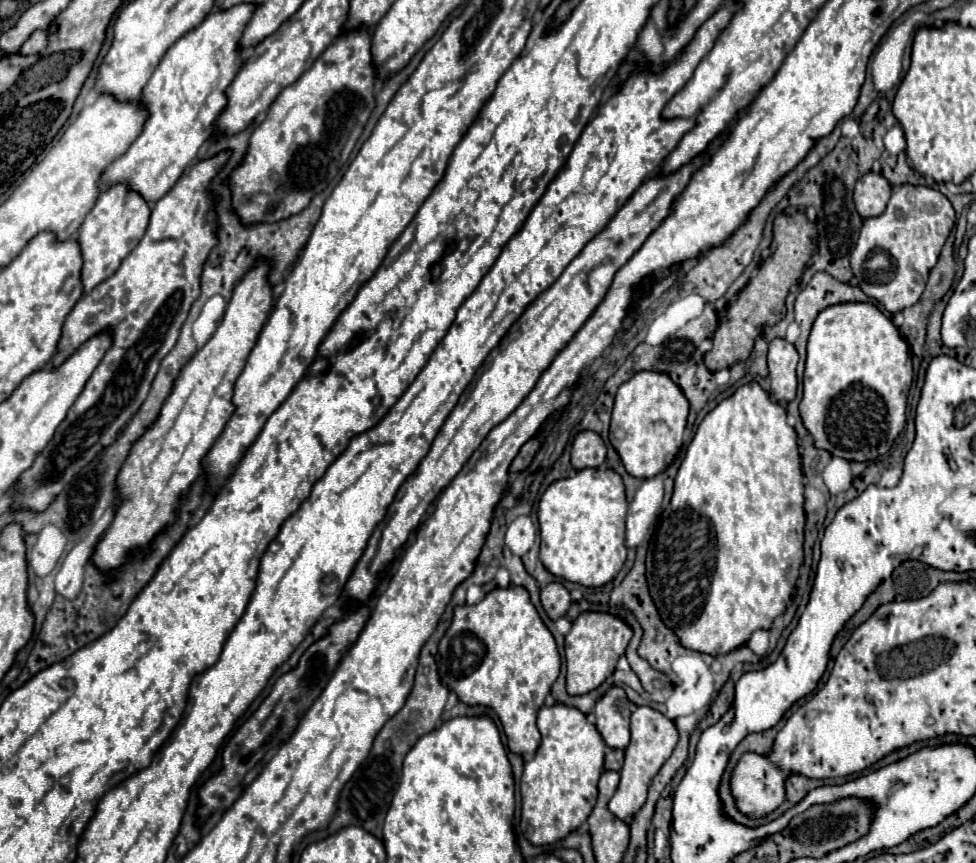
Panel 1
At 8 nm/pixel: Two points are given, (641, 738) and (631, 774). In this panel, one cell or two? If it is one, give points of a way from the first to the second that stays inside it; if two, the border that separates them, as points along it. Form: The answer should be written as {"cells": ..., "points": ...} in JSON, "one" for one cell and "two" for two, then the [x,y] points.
{"cells":"one","points":[[639,757]]}

